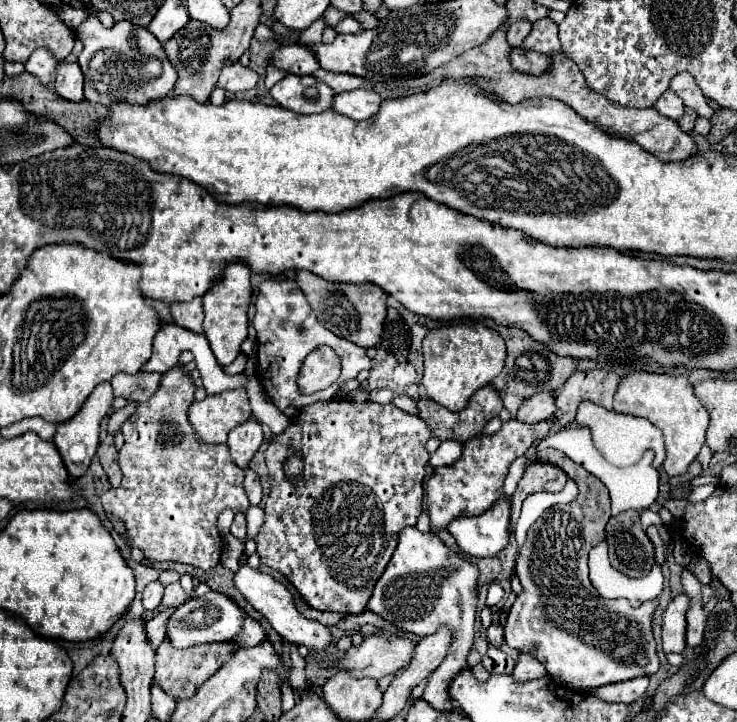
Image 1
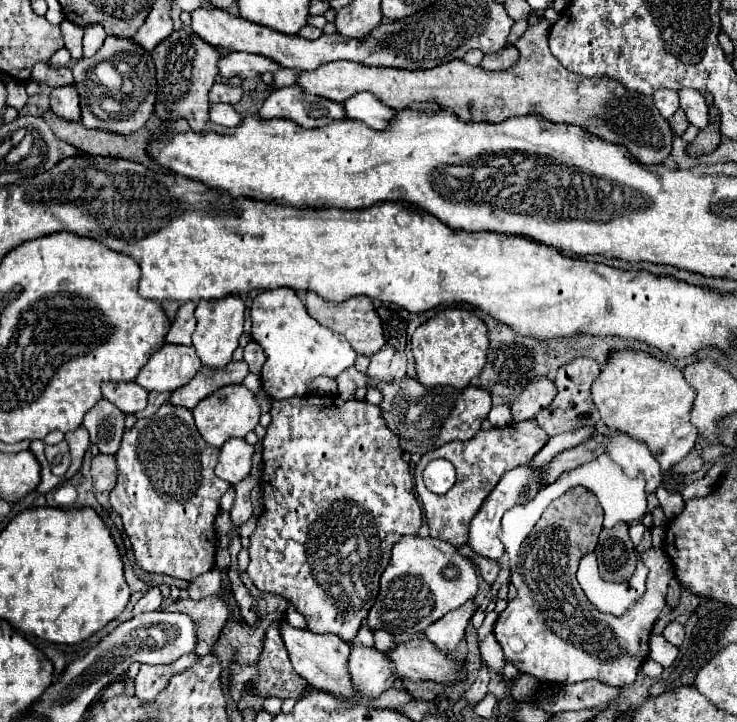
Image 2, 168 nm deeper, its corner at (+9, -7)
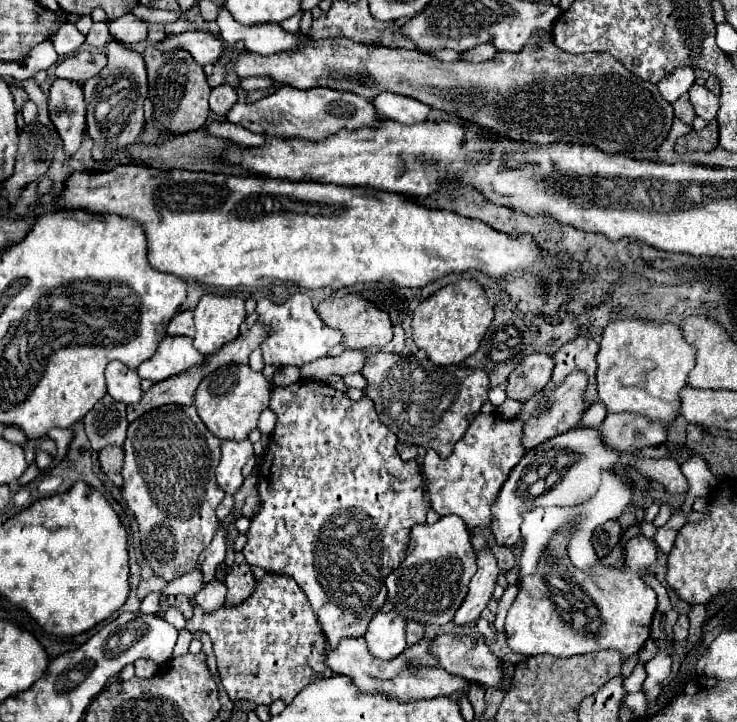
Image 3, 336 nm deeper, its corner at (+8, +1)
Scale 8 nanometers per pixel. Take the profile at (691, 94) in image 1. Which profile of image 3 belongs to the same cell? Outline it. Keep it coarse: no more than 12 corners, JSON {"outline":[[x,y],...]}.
{"outline":[[705,86],[689,90],[695,114],[707,122],[717,116],[721,100]]}

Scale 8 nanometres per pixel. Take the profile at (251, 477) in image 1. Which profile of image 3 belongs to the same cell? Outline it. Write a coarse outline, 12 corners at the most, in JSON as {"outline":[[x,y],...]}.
{"outline":[[219,528],[209,548],[197,560],[205,584],[225,560],[225,536]]}

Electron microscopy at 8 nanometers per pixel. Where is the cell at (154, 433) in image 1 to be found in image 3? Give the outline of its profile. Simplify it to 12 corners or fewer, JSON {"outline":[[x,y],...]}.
{"outline":[[195,406],[129,424],[123,496],[171,582],[219,530],[221,440]]}

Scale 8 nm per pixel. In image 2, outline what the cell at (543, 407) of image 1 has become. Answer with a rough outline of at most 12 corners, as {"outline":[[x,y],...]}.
{"outline":[[540,378],[510,406],[514,422],[534,418],[556,396],[554,382]]}

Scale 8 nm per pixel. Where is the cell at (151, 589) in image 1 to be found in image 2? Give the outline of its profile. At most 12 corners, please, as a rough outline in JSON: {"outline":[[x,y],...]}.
{"outline":[[154,586],[134,606],[134,616],[160,610],[162,594]]}

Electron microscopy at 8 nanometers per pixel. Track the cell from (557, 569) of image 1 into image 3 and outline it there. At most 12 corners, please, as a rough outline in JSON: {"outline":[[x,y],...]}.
{"outline":[[565,534],[523,576],[505,620],[525,656],[639,652],[657,596],[627,568],[577,570]]}

